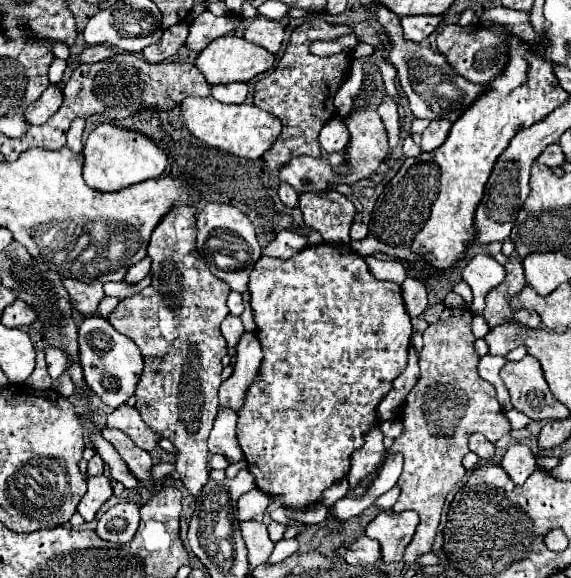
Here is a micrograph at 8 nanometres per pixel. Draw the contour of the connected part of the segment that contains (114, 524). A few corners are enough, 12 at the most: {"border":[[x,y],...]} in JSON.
{"border":[[120,502],[98,520],[106,542],[128,544],[140,522],[140,504]]}

